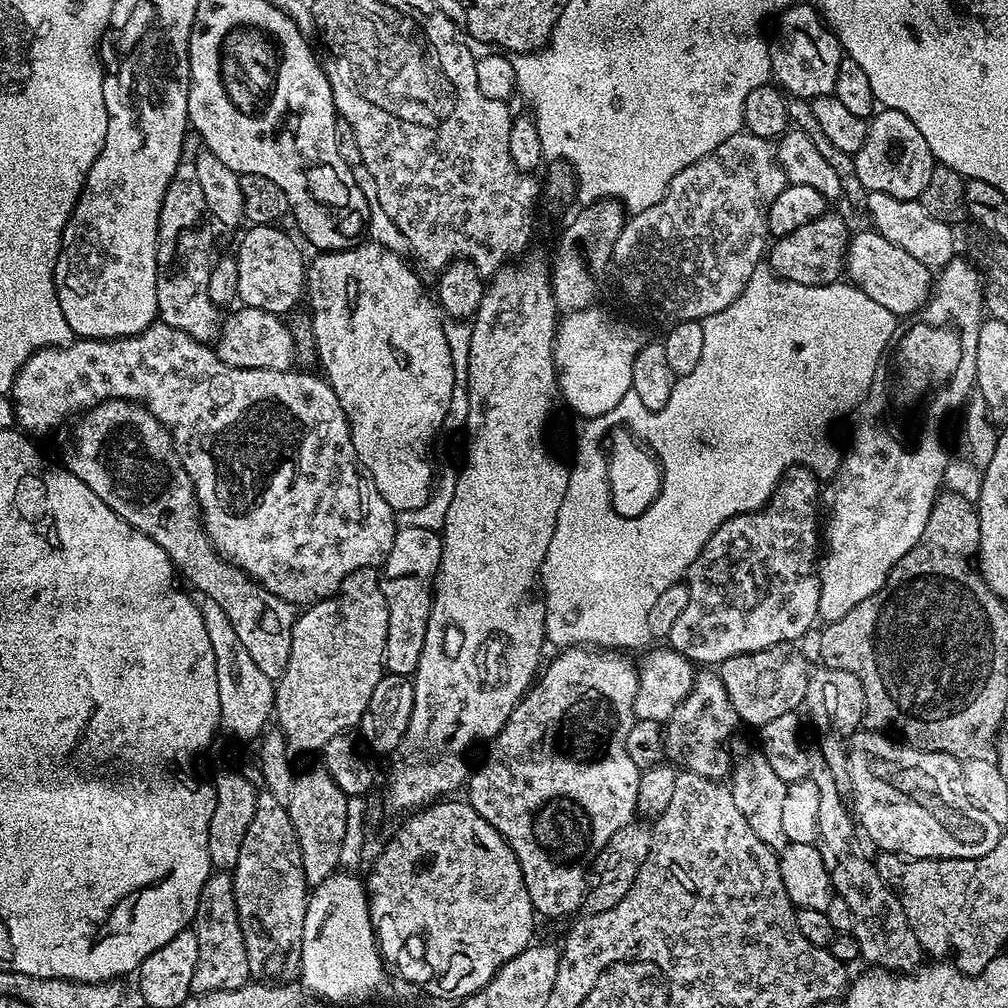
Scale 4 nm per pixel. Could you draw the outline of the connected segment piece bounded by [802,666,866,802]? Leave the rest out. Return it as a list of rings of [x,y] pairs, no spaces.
[[[817,667],[808,678],[806,686],[806,698],[803,711],[808,711],[808,716],[816,720],[816,728],[820,731],[820,750],[824,754],[823,767],[834,774],[834,782],[838,782],[838,794],[848,802],[852,799],[852,779],[850,778],[850,766],[848,765],[848,748],[846,737],[848,728],[855,729],[864,719],[864,707],[866,706],[866,694],[862,690],[862,682],[854,674],[850,674],[841,668]]]

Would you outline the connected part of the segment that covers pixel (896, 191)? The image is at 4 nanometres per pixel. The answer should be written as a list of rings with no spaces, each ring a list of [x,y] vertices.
[[[889,108],[877,111],[868,120],[866,142],[862,142],[862,150],[854,157],[862,186],[868,192],[881,191],[896,199],[919,200],[934,167],[932,151],[926,146],[926,138],[922,138],[918,126],[914,126],[906,114]]]

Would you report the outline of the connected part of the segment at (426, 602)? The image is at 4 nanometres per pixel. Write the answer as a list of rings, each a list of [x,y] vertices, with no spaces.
[[[420,526],[397,527],[396,537],[378,572],[380,589],[388,607],[384,666],[394,675],[415,677],[418,658],[426,642],[426,626],[432,613],[434,581],[440,575],[440,559],[444,542],[439,531]]]

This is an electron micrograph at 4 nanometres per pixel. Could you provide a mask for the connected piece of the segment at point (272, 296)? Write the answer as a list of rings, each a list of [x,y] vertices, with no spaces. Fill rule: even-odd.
[[[257,224],[249,227],[249,232],[240,240],[240,249],[234,252],[238,262],[238,300],[243,307],[257,308],[277,314],[291,313],[306,292],[306,256],[300,253],[300,248],[280,229],[271,224]]]

